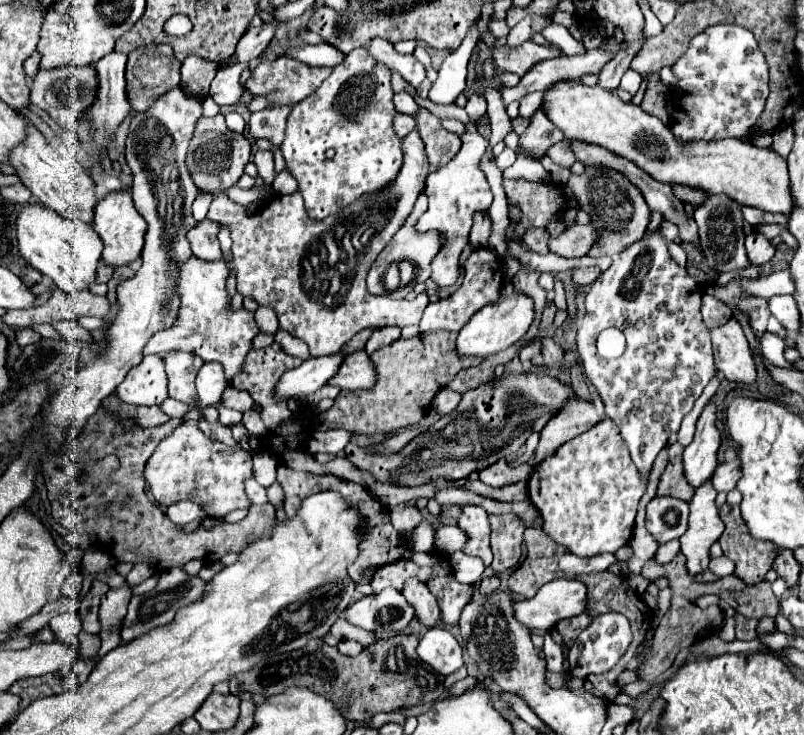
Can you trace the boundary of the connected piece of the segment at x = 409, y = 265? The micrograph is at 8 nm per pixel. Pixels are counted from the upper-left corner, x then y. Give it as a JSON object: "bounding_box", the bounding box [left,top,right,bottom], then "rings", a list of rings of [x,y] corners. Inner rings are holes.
{"bounding_box":[367,222,441,298],"rings":[[[405,222],[405,226],[389,240],[389,246],[385,246],[385,250],[377,256],[377,262],[373,262],[367,276],[367,290],[371,294],[405,298],[415,288],[417,282],[425,282],[431,276],[431,260],[435,258],[437,250],[441,250],[441,240],[439,240],[437,230],[419,232],[419,230],[413,230],[413,222]],[[393,266],[397,266],[397,274],[399,274],[397,286],[391,286],[387,282],[387,272]]]}

